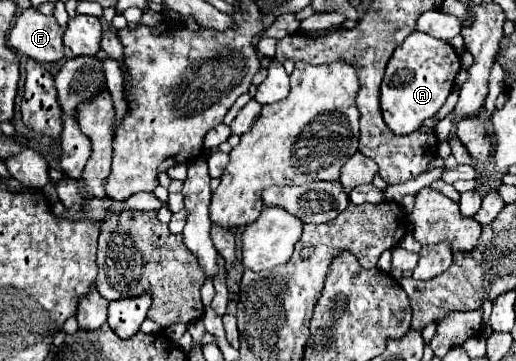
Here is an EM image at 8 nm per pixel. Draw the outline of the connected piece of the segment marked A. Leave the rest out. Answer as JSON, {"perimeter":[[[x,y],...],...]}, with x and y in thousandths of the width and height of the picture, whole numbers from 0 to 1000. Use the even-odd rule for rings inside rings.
{"perimeter":[[[800,86],[789,114],[766,136],[738,230],[738,302],[754,357],[769,374],[808,363],[824,330],[839,324],[862,291],[890,197],[893,158],[866,114]]]}

